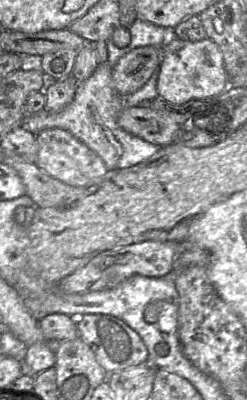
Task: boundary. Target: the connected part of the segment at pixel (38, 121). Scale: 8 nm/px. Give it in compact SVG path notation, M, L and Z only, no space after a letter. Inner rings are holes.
M137 18L129 30L131 42L127 47L119 48L111 39L107 41L107 62L99 64L95 72L88 79L77 84L74 100L67 107L58 113L49 113L44 108L39 113L27 115L22 125L35 135L45 129L52 128L59 128L70 132L103 160L107 170L134 166L154 155L159 147L124 131L118 125L118 116L127 108L145 106L148 101L159 96L157 81L160 74L160 64L140 89L126 96L119 95L115 90L112 69L122 56L135 48L150 45L163 48L167 42L167 36L173 32L173 29L165 29Z

